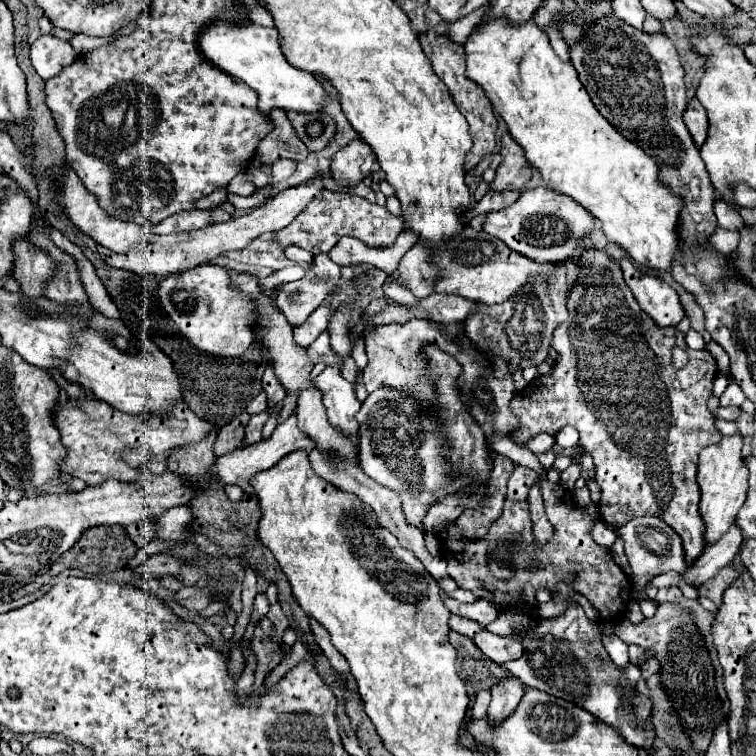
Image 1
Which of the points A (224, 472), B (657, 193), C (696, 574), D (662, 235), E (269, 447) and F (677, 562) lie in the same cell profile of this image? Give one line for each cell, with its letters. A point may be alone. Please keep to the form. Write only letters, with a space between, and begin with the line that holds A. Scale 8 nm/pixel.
A E
B D
C
F

